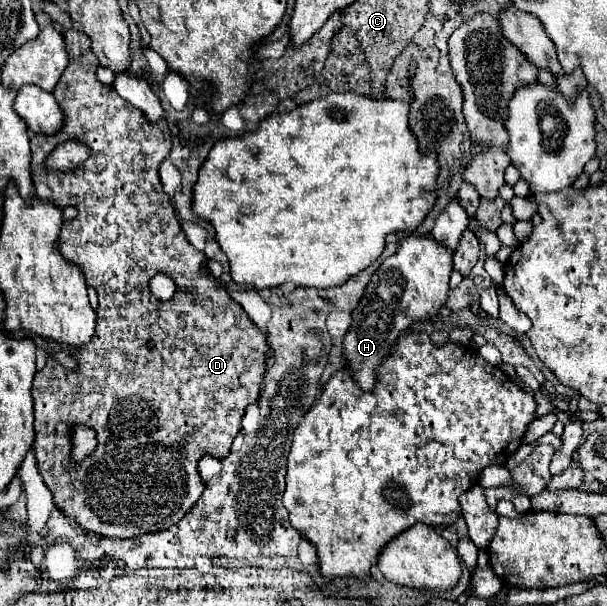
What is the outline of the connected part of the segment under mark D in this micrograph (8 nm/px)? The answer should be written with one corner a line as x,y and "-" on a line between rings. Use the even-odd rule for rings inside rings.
72,29
64,33
64,41
66,41
66,51
68,51
68,69
64,71
58,87
54,89
54,97
60,103
60,107
64,109
66,115
66,125
60,133
56,135
34,135
30,139
30,147
32,147
32,181
34,181
34,189
36,195
45,200
49,200
56,206
64,208
72,205
78,209
76,219
72,221
64,221
60,235
58,235
58,245
56,249
60,251
60,255
70,263
70,265
78,265
86,277
86,285
94,287
98,297
100,297
100,307
96,311
98,315
98,325
96,325
96,335
90,343
90,347
86,347
86,351
82,351
82,355
72,355
72,359
78,363
78,369
66,369
62,367
52,355
46,361
46,367
36,373
34,377
34,385
32,385
32,397
34,397
34,429
36,429
36,441
34,441
34,455
36,455
36,463
38,463
38,471
46,483
46,487
50,489
50,493
54,495
54,505
66,515
72,517
76,523
80,523
82,527
86,527
88,531
100,533
104,537
114,537
114,539
130,539
130,537
138,537
138,535
146,535
146,533
158,533
164,531
172,525
176,525
200,499
202,491
206,489
204,481
198,475
198,461
204,455
212,455
216,459
224,459
230,453
230,445
234,441
234,437
238,435
238,431
242,429
240,421
248,409
248,405
258,401
260,395
260,383
266,371
266,361
268,361
268,343
266,343
266,335
250,321
250,317
246,315
246,311
230,297
230,293
226,291
226,287
214,279
212,275
206,273
206,255
202,251
198,251
194,245
190,245
190,241
186,239
180,221
174,213
174,205
170,201
170,197
164,193
160,177
158,177
158,167
164,161
164,157
168,157
170,153
170,131
164,119
160,119
158,123
148,123
144,113
140,109
136,109
134,105
130,105
128,101
124,101
114,87
104,85
96,79
94,71
98,67
98,59
94,57
94,53
90,51
90,39
86,39
86,33
80,29
-
66,141
78,141
82,145
86,145
90,149
90,157
70,169
70,171
58,171
58,169
48,169
46,167
46,157
50,155
50,151
54,151
60,143
-
156,273
166,273
174,283
176,283
176,295
170,301
160,301
156,299
150,289
148,289
148,281
156,275
-
70,423
86,423
88,427
94,427
98,433
98,451
94,451
94,455
86,461
82,461
82,465
74,467
70,463

